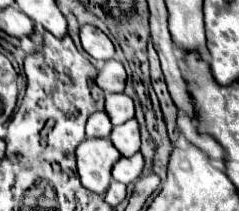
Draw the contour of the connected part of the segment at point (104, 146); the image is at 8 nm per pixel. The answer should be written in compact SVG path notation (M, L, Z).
M85 139L77 151L77 173L81 185L97 195L105 195L111 183L111 167L121 153L109 143L109 139Z

